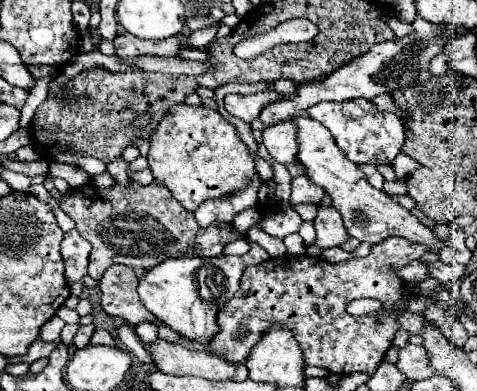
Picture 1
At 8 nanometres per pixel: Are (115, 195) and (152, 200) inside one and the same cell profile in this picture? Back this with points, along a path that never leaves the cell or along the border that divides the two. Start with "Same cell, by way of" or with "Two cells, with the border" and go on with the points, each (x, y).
Same cell, by way of (134, 196)

